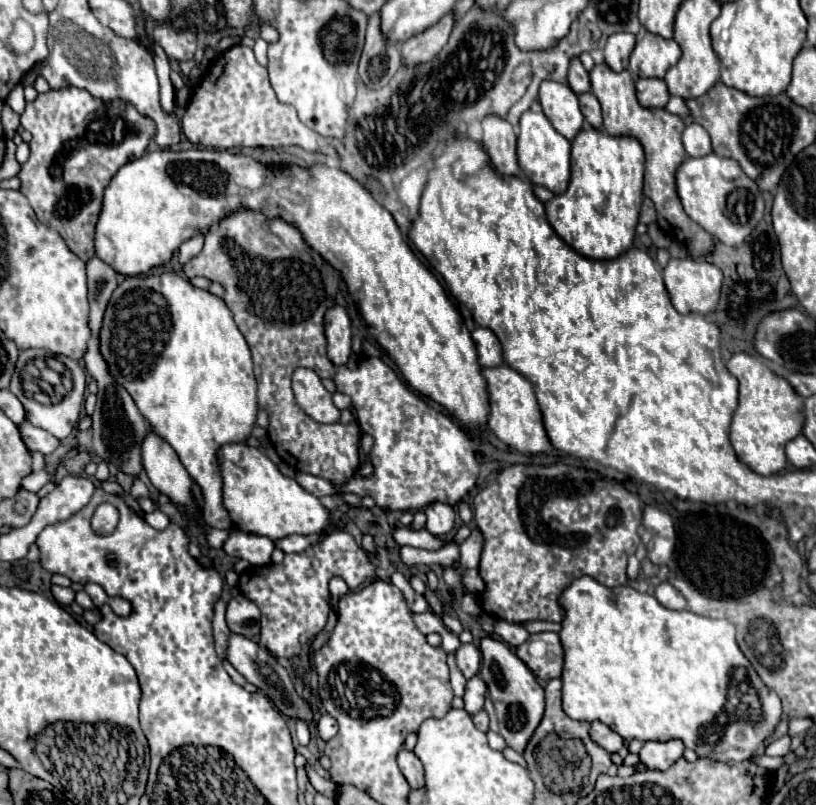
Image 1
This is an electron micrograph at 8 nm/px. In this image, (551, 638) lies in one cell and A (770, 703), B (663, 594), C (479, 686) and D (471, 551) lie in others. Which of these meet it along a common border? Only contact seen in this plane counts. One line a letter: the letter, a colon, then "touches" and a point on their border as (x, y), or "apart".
A: touches (563, 653)
B: apart
C: apart
D: apart

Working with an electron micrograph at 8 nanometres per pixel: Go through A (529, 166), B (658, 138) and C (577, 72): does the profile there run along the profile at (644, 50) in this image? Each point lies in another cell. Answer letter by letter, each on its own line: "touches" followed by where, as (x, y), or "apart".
A: apart
B: touches (631, 73)
C: apart

